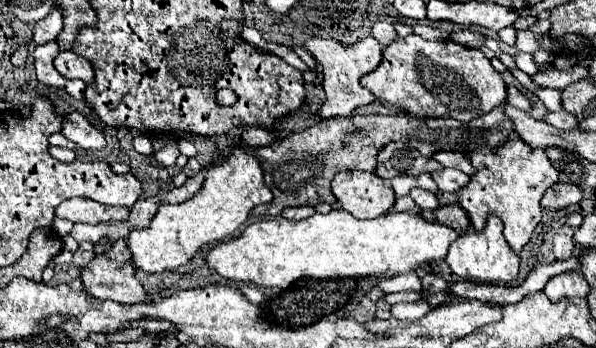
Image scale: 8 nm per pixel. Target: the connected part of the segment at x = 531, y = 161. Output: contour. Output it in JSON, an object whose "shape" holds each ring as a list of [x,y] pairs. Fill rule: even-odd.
{"shape":[[[508,138],[494,150],[490,146],[478,146],[476,150],[466,152],[466,158],[476,168],[476,172],[470,176],[470,182],[456,192],[458,204],[466,210],[476,232],[482,230],[490,214],[498,214],[504,222],[506,242],[518,254],[528,244],[534,228],[542,218],[540,198],[548,186],[558,182],[558,170],[554,170],[542,148],[530,148],[520,138]]]}

